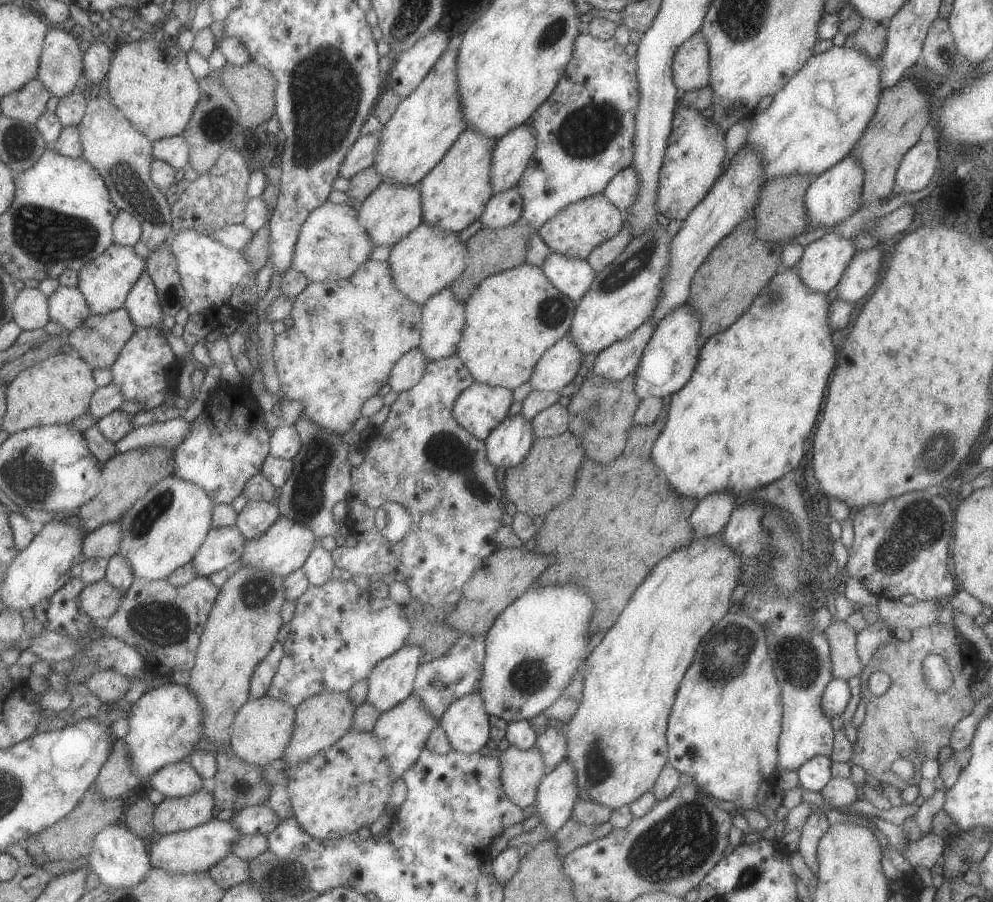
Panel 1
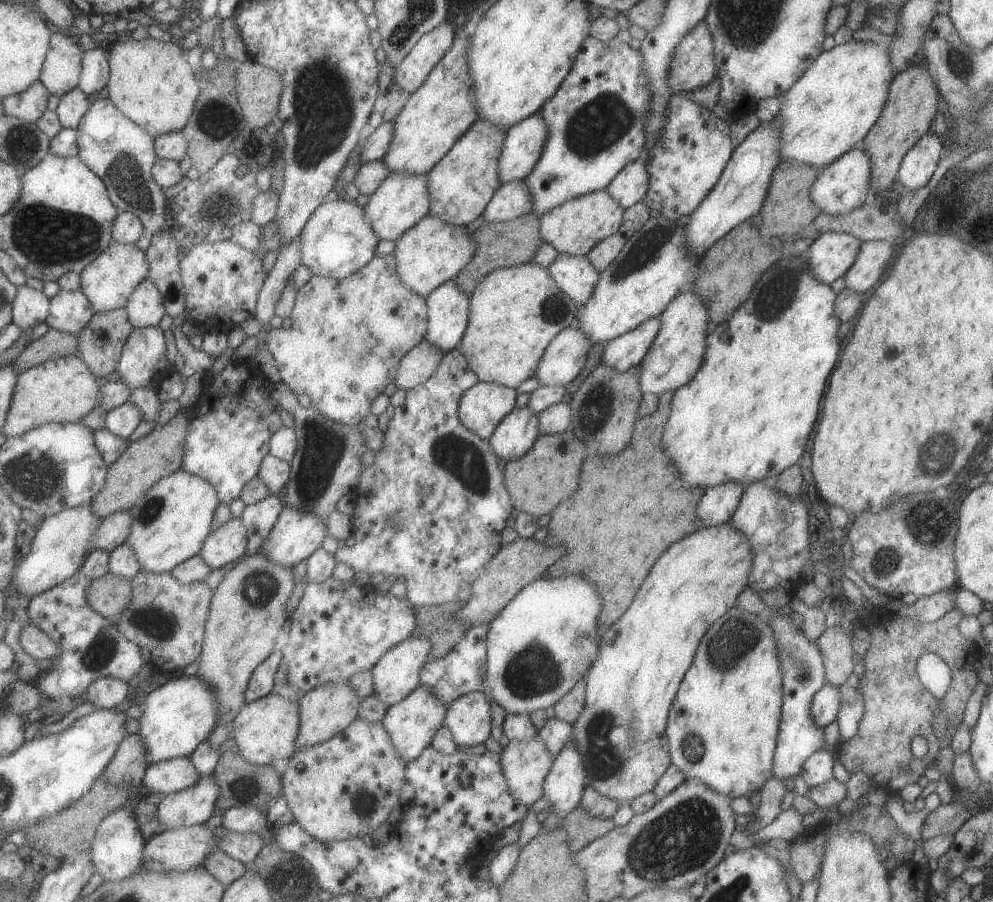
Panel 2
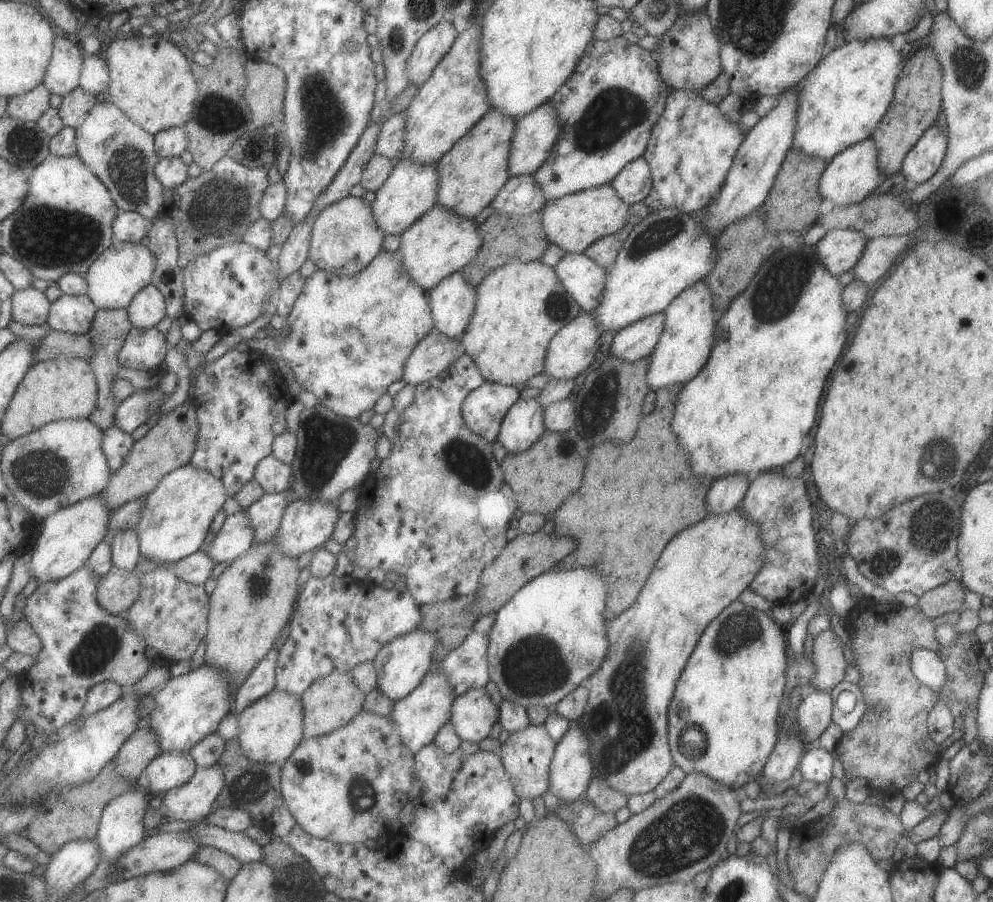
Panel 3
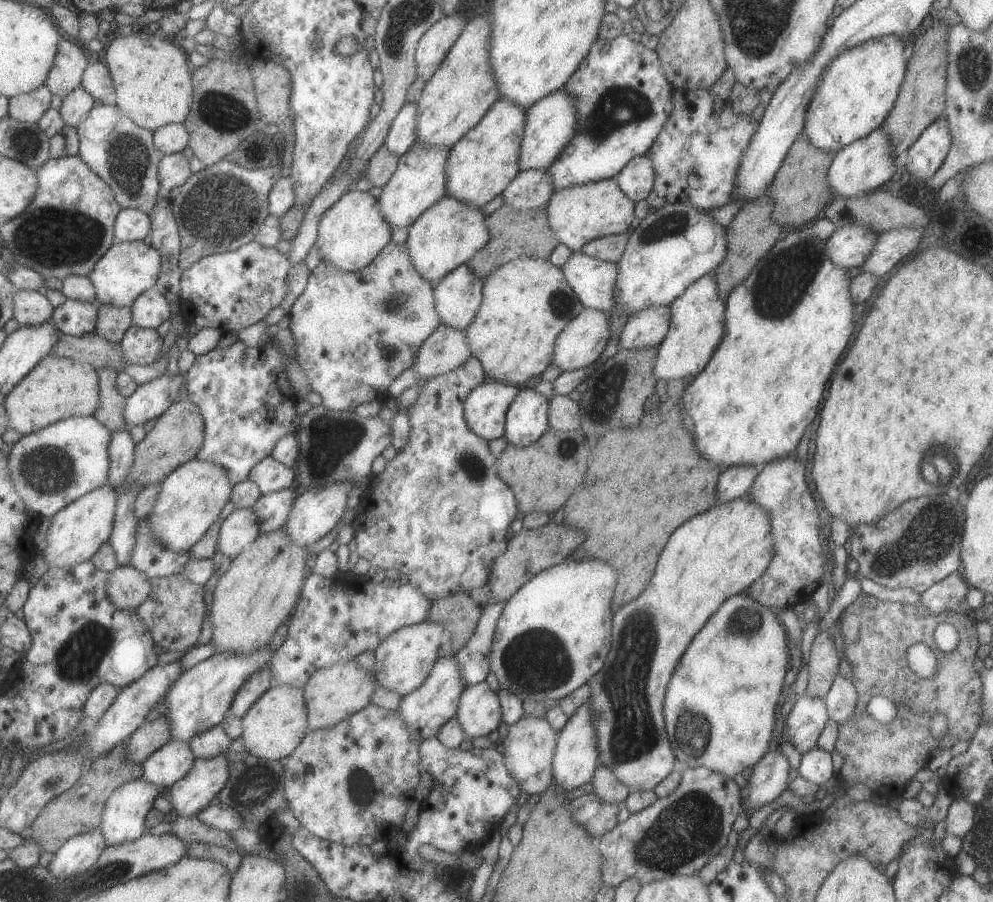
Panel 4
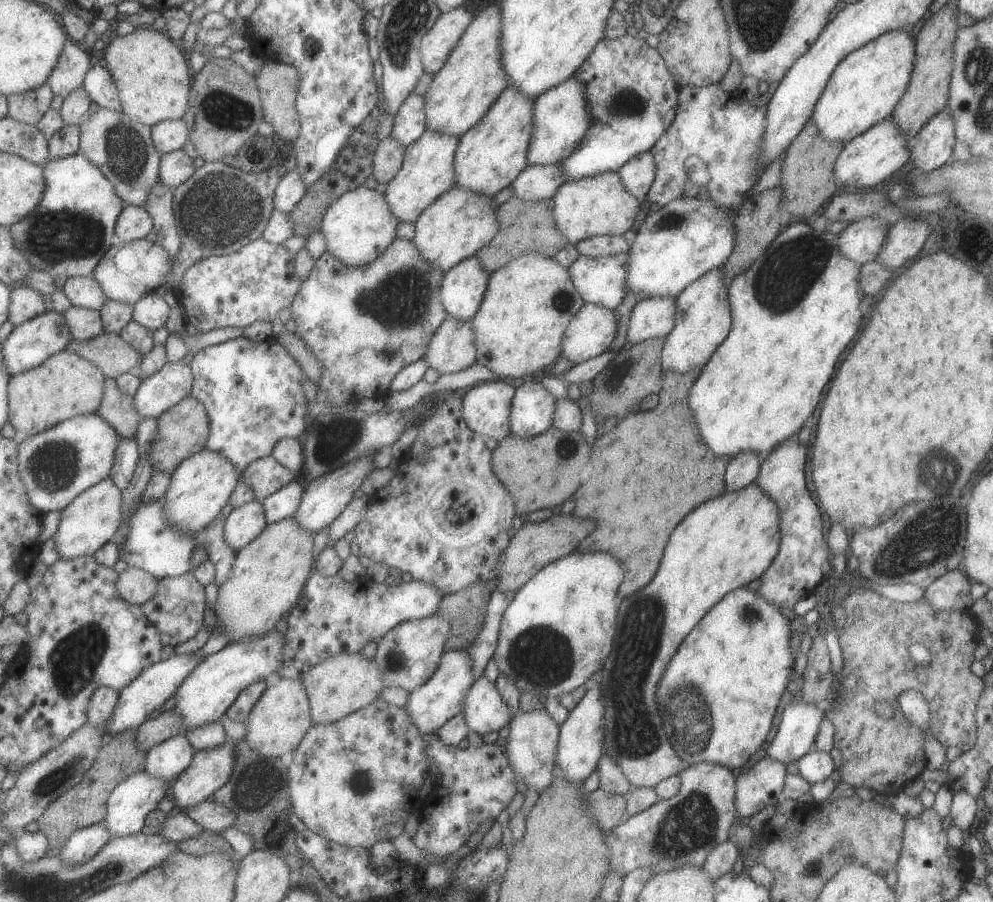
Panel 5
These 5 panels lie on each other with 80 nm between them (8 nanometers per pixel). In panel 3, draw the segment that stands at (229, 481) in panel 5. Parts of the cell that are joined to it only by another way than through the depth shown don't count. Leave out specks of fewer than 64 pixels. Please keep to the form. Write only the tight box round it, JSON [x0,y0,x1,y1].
[137,463,229,564]

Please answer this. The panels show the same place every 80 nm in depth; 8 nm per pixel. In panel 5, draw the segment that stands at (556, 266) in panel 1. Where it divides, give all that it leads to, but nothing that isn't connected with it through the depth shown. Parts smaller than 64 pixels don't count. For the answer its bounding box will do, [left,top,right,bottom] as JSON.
[567,252,628,310]

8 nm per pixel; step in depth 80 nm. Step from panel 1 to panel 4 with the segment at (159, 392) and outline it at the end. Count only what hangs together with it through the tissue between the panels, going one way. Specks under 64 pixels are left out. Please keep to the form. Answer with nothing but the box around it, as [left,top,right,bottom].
[121,324,163,366]

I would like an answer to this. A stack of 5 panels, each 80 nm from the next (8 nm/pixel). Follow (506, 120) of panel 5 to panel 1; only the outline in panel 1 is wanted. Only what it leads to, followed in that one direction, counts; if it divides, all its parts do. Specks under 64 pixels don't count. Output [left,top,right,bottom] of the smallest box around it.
[419,130,496,234]

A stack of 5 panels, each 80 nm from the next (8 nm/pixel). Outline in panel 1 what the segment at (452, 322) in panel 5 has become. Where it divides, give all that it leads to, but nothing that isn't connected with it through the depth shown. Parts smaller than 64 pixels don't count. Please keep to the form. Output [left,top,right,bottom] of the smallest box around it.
[388,348,431,394]

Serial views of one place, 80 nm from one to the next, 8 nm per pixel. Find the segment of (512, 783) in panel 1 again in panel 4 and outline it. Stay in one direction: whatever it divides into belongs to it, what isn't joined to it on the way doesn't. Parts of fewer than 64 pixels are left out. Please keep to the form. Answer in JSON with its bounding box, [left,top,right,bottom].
[497,715,557,794]

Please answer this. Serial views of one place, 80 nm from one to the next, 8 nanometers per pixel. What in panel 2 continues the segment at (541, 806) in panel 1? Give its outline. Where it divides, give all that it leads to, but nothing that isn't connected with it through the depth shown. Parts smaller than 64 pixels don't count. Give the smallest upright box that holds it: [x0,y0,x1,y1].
[542,741,586,818]

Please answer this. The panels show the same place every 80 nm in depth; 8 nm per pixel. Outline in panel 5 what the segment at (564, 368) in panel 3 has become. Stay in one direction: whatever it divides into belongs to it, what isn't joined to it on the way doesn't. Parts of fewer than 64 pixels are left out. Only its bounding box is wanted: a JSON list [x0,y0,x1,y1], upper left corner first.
[561,303,617,365]

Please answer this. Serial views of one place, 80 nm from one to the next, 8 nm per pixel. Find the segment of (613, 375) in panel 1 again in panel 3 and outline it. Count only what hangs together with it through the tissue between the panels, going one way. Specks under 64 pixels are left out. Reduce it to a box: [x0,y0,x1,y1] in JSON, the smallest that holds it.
[610,311,664,363]

